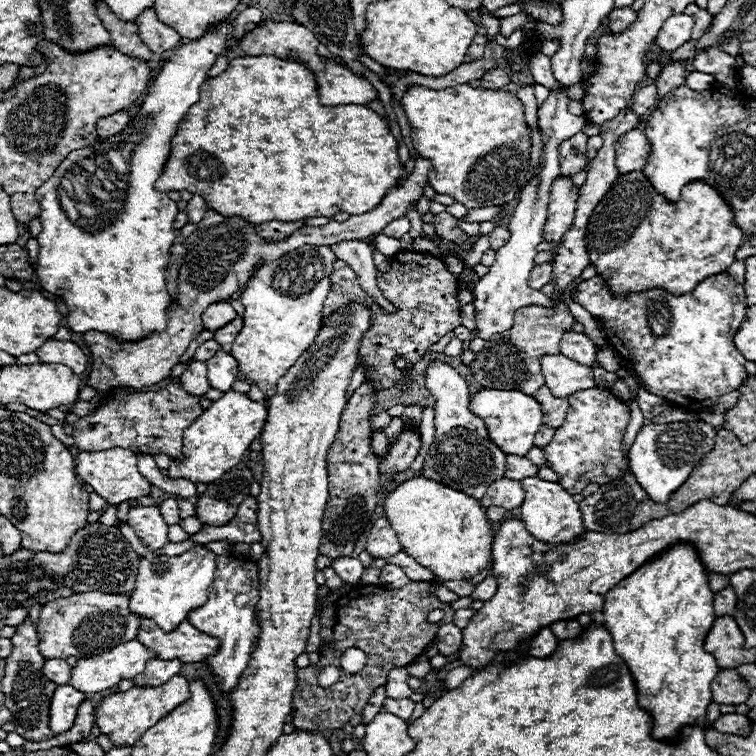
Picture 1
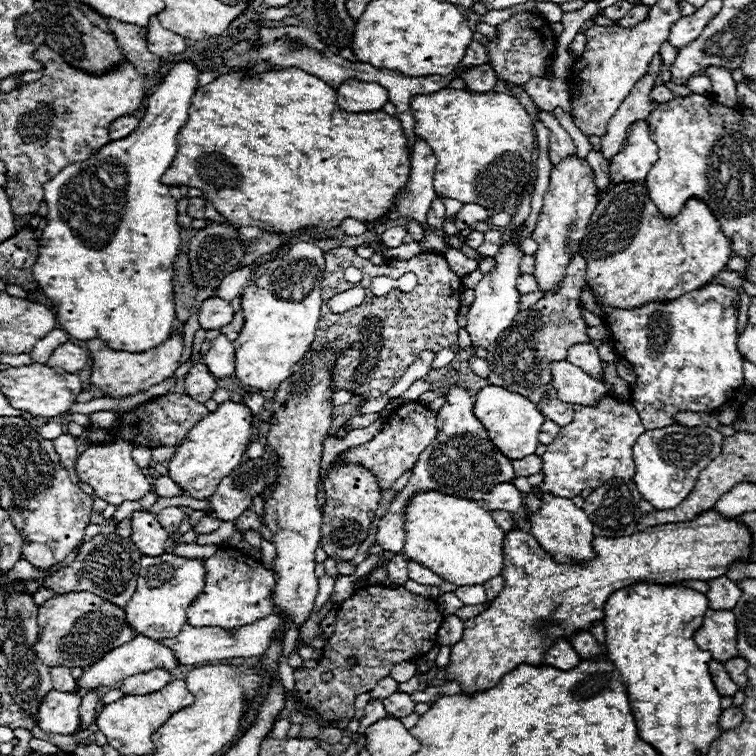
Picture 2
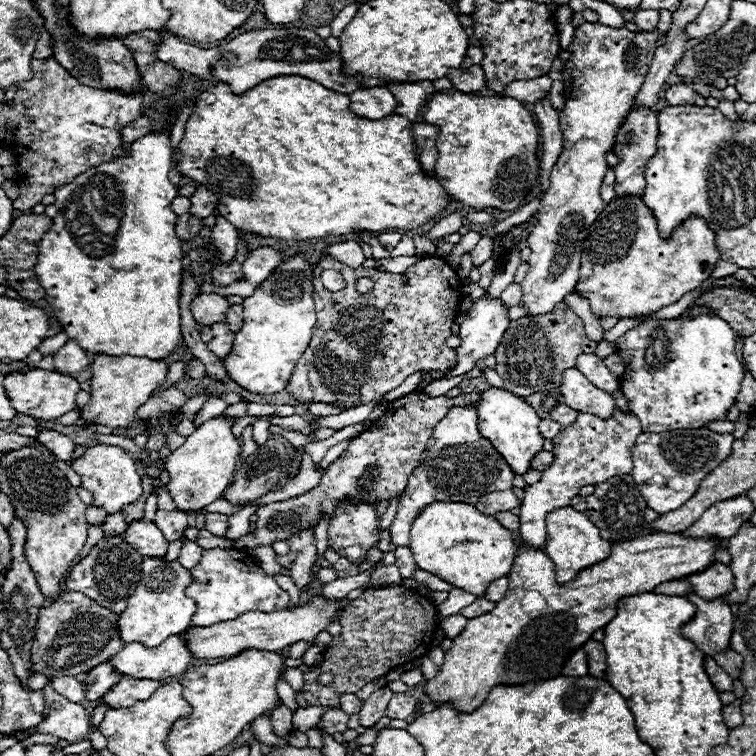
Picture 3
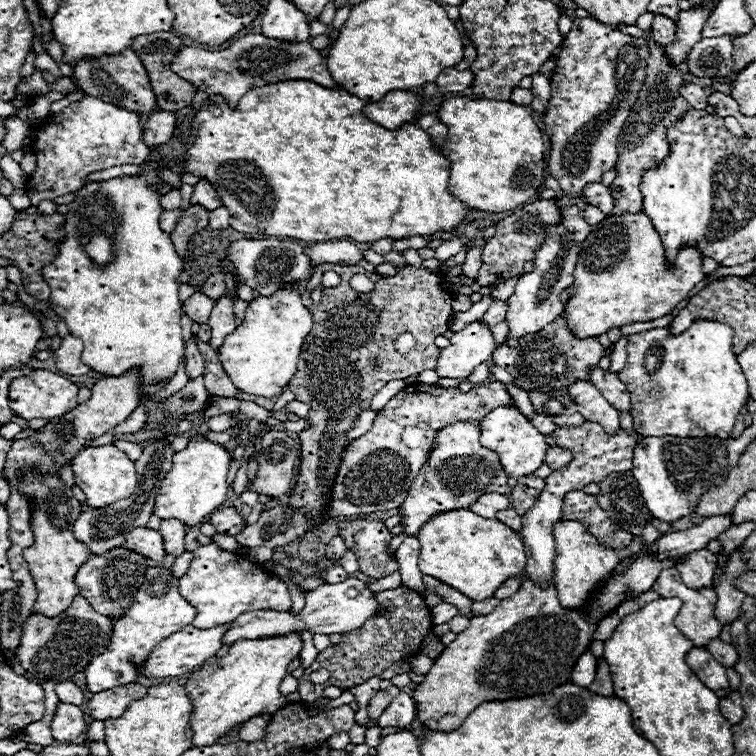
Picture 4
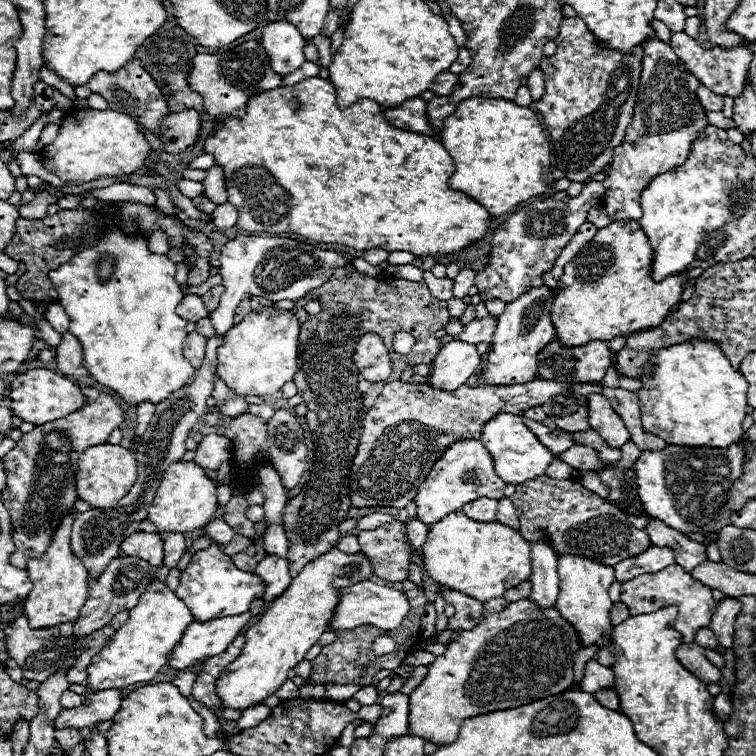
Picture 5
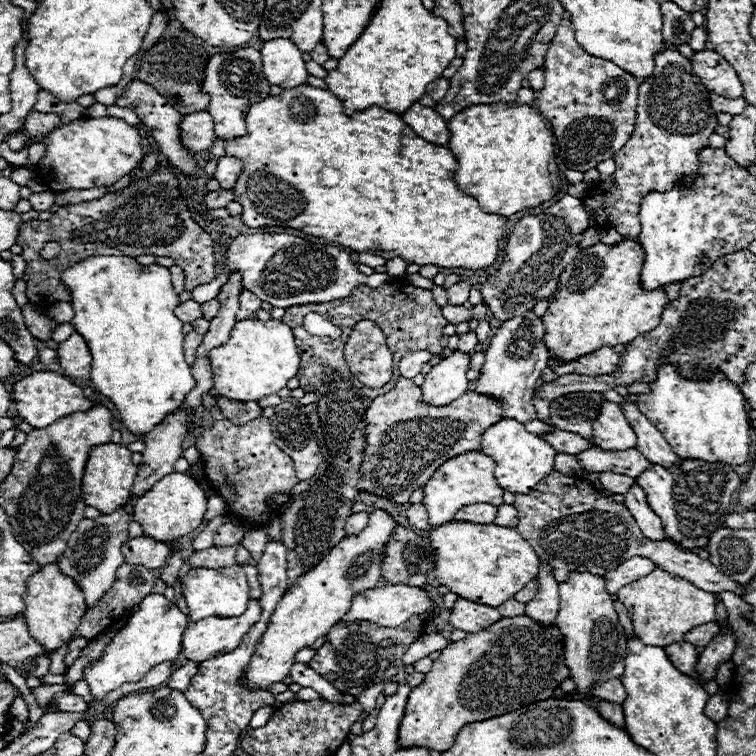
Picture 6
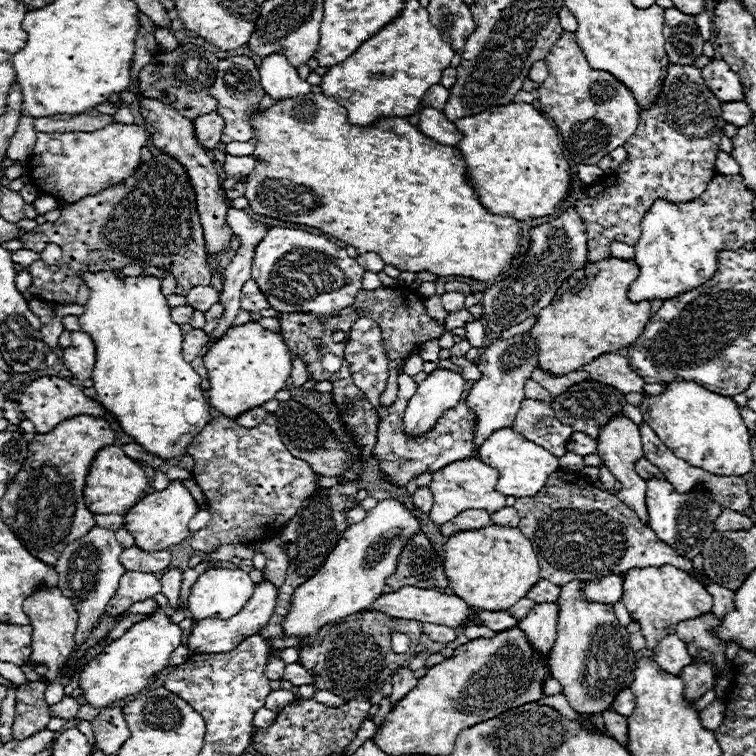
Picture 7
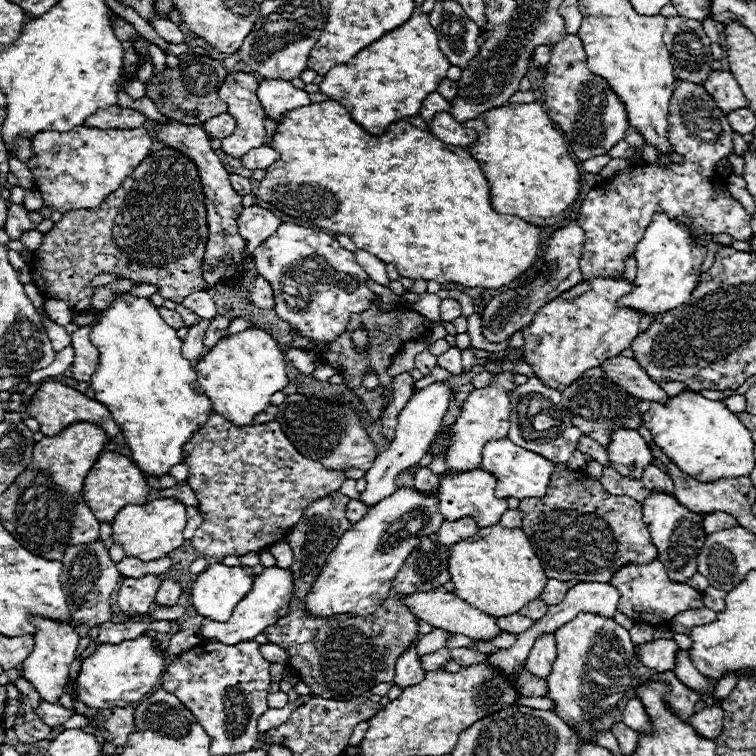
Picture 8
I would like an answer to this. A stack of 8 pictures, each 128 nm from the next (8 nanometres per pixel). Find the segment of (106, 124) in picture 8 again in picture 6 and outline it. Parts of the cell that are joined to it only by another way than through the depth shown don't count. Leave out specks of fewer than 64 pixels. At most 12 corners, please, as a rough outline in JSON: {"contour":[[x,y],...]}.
{"contour":[[30,112],[26,132],[30,136],[52,132],[62,126],[58,114]]}

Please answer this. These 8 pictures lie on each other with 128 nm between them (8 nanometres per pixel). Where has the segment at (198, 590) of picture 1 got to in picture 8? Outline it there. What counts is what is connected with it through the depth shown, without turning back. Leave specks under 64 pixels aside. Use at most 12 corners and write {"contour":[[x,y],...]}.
{"contour":[[154,638],[100,644],[78,698],[96,710],[142,700],[164,672]]}

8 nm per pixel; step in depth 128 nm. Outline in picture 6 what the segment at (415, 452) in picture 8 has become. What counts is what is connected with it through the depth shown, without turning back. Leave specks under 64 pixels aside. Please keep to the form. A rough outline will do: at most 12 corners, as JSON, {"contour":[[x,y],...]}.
{"contour":[[454,350],[426,374],[422,402],[444,406],[468,390],[470,356]]}

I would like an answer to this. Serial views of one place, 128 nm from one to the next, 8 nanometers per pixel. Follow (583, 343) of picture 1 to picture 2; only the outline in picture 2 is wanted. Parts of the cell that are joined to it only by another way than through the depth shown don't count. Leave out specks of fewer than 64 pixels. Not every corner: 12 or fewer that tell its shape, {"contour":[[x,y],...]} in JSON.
{"contour":[[592,344],[572,346],[566,360],[594,380],[604,376],[602,360]]}

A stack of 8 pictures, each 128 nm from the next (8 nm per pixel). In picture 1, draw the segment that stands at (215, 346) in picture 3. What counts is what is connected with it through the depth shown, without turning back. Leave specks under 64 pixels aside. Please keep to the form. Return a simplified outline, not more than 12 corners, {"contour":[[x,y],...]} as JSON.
{"contour":[[222,348],[208,366],[210,386],[228,392],[238,374],[236,358]]}

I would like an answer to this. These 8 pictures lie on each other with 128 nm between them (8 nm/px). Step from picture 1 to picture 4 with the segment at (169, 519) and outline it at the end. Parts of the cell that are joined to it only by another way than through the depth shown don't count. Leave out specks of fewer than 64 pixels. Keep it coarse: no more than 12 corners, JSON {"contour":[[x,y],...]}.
{"contour":[[162,520],[158,532],[166,554],[184,552],[186,526]]}

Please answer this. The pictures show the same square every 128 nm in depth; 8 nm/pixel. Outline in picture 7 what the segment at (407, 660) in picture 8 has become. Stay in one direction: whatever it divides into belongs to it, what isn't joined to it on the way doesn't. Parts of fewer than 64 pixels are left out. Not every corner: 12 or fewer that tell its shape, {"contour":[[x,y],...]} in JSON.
{"contour":[[408,666],[392,676],[392,704],[402,700],[416,686],[418,678]]}

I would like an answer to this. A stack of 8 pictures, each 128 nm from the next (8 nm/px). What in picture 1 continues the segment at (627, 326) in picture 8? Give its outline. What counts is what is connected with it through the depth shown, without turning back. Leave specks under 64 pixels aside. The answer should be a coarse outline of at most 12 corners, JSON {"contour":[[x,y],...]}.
{"contour":[[620,174],[588,222],[612,294],[690,294],[744,232],[692,182]]}

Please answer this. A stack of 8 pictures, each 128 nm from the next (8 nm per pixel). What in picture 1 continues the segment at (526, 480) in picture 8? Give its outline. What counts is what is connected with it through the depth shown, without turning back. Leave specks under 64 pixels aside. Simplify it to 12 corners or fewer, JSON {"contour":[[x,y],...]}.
{"contour":[[484,388],[470,410],[506,454],[526,456],[544,424],[520,390]]}

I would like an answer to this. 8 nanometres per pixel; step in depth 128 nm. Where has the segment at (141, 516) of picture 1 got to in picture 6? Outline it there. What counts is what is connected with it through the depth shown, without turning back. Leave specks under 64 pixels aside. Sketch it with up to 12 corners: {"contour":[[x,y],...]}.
{"contour":[[152,538],[122,546],[128,564],[150,570],[166,566],[170,548]]}

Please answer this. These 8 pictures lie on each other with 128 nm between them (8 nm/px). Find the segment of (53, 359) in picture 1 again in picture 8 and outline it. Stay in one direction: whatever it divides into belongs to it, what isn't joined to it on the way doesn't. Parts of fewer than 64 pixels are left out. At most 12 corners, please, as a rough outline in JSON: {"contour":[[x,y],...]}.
{"contour":[[92,324],[72,334],[72,378],[90,382],[98,350],[88,334]]}

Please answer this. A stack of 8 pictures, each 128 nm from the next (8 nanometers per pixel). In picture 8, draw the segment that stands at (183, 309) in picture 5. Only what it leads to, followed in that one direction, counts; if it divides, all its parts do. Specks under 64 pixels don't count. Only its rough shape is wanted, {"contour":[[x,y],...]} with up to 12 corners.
{"contour":[[158,308],[162,318],[174,330],[184,328],[184,320],[176,310]]}

